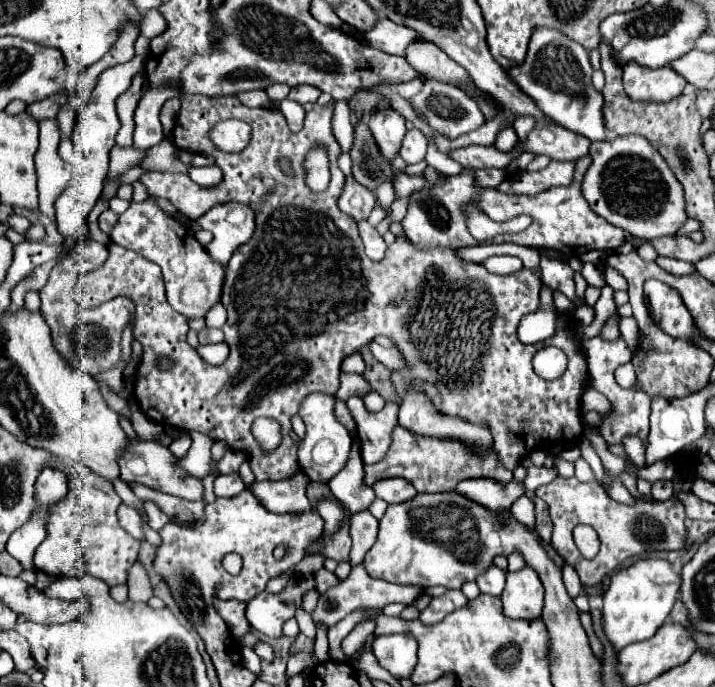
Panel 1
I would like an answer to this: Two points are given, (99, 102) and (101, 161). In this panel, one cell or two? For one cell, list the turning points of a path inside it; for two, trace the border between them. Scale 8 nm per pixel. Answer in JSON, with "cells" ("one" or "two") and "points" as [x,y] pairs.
{"cells":"one","points":[[110,124],[102,142]]}

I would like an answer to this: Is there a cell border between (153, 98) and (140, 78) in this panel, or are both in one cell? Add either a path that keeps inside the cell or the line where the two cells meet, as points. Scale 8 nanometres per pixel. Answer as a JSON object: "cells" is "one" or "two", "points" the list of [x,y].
{"cells":"two","points":[[132,146],[134,145],[134,129],[136,128],[134,115],[140,99],[149,88]]}

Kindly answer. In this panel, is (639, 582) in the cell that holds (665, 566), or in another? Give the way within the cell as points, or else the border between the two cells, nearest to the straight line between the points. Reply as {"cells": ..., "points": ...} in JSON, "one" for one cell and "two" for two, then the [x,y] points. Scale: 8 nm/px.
{"cells":"one","points":[[639,576]]}

